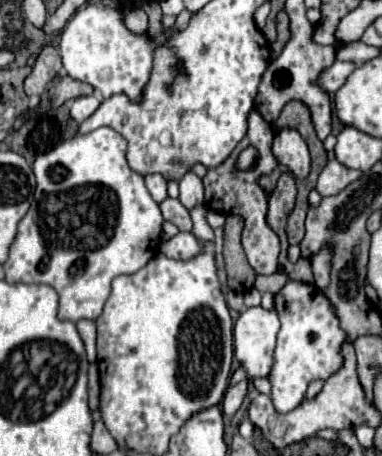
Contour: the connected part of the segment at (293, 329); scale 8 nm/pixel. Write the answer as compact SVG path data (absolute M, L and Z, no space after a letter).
M288 280L286 286L274 296L274 310L280 316L282 328L274 350L274 364L268 374L272 384L270 398L278 412L290 412L302 404L310 382L326 382L330 374L336 374L342 368L342 344L346 344L350 338L342 330L332 302L314 284Z

